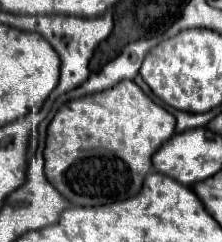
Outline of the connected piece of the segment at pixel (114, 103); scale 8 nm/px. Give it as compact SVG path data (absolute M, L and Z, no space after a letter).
M121 80L117 86L95 92L83 98L75 98L63 104L47 126L45 140L45 176L47 180L75 206L93 206L97 198L73 198L73 190L69 190L69 166L85 154L85 150L113 150L113 154L121 154L125 162L129 162L129 170L133 170L133 178L143 182L147 172L151 170L153 152L167 142L175 132L175 118L161 106L157 106L149 96L133 80Z

